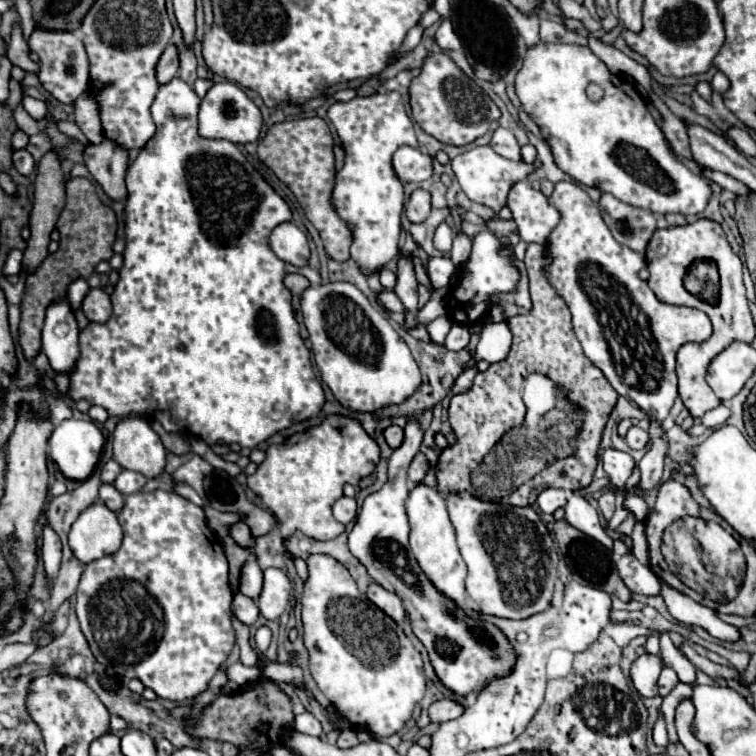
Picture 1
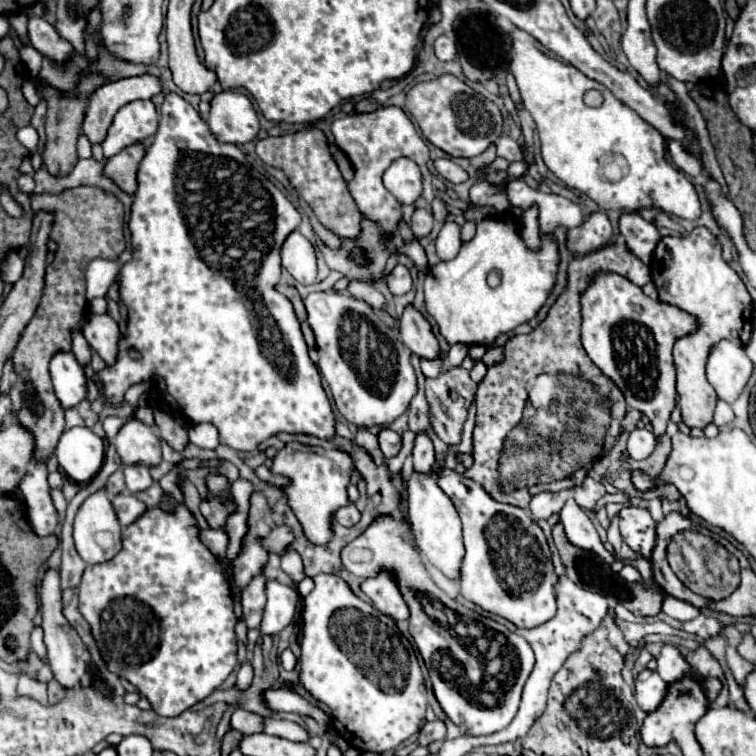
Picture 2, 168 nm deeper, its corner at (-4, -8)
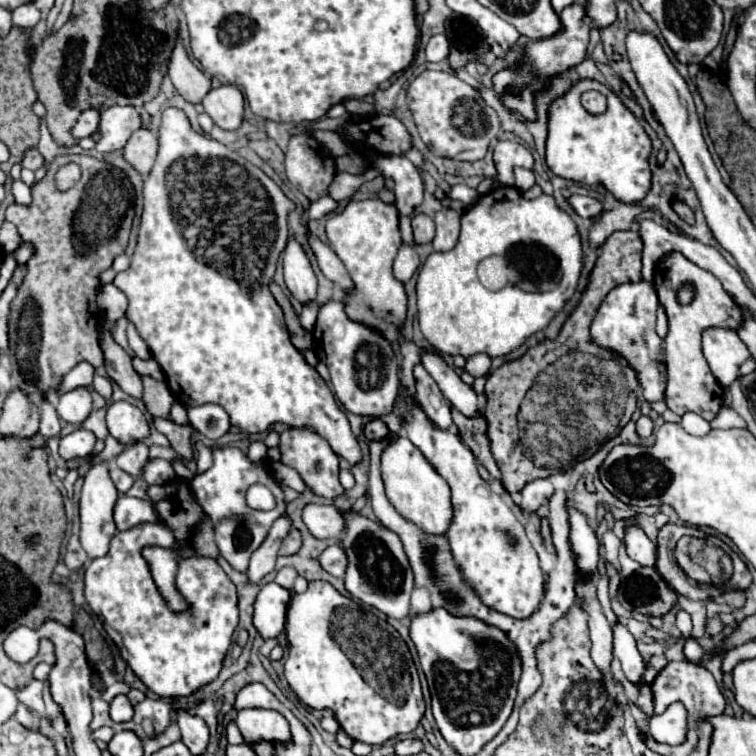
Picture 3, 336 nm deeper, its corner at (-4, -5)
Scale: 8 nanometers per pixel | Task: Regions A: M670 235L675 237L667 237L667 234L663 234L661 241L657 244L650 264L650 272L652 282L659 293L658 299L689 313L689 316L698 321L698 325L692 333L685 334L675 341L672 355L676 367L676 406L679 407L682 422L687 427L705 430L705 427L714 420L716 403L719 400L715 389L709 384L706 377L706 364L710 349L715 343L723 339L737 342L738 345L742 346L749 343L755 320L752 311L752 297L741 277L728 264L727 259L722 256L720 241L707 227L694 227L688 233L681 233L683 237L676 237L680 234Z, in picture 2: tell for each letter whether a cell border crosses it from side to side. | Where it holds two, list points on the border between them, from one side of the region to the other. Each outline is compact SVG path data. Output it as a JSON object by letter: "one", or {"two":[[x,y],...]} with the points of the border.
{"A":"one"}

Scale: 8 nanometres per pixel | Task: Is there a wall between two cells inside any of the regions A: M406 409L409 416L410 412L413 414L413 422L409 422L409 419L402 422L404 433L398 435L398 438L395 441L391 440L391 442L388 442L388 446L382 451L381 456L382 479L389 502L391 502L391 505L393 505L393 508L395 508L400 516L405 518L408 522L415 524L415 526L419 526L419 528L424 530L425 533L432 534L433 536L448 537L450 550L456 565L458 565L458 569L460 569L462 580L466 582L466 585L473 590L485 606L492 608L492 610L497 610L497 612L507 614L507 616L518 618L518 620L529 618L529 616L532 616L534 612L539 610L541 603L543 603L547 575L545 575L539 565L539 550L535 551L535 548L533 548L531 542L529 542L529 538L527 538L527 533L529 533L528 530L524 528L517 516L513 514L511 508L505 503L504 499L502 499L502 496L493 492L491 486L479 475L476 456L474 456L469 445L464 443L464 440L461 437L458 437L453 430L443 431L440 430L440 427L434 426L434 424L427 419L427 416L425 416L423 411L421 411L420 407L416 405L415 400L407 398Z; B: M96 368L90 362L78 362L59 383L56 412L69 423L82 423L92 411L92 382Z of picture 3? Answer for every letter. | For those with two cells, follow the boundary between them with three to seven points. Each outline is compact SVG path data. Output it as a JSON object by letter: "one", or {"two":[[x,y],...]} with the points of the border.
{"A":{"two":[[404,432],[406,437],[448,486],[453,515],[447,535]]},"B":{"two":[[90,388],[86,385],[78,385],[57,395]]}}

